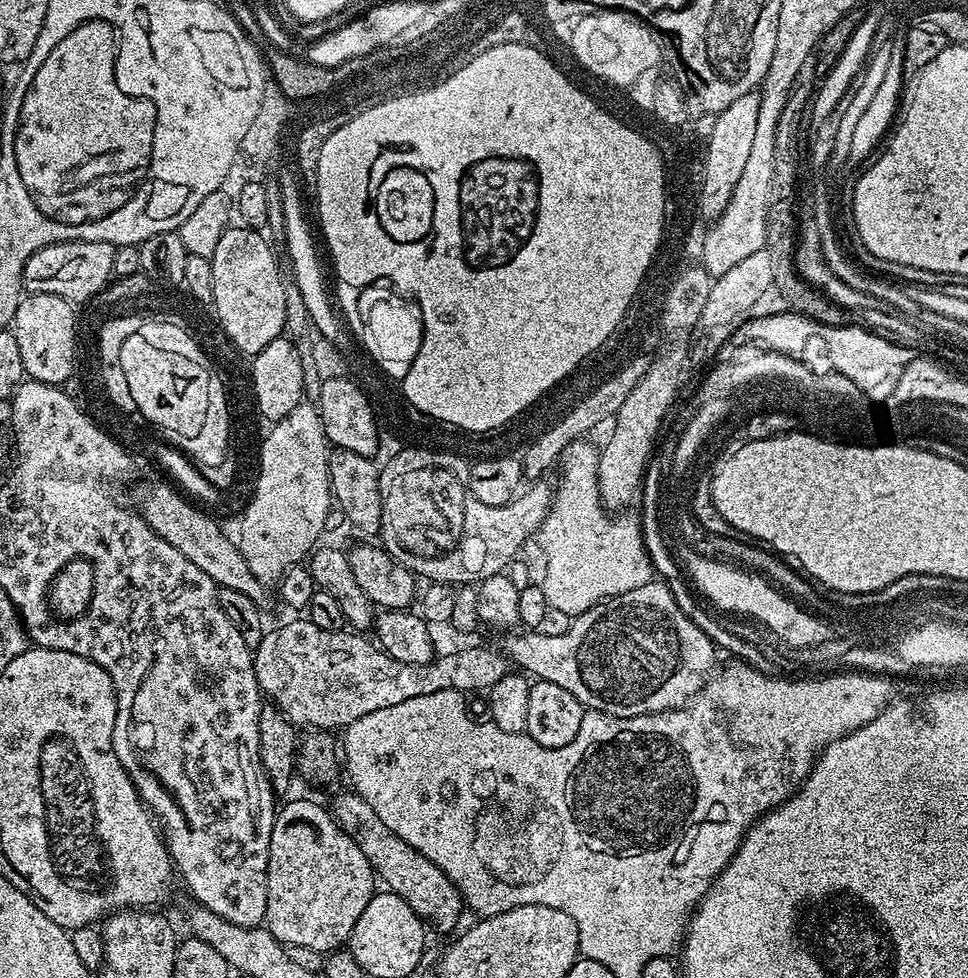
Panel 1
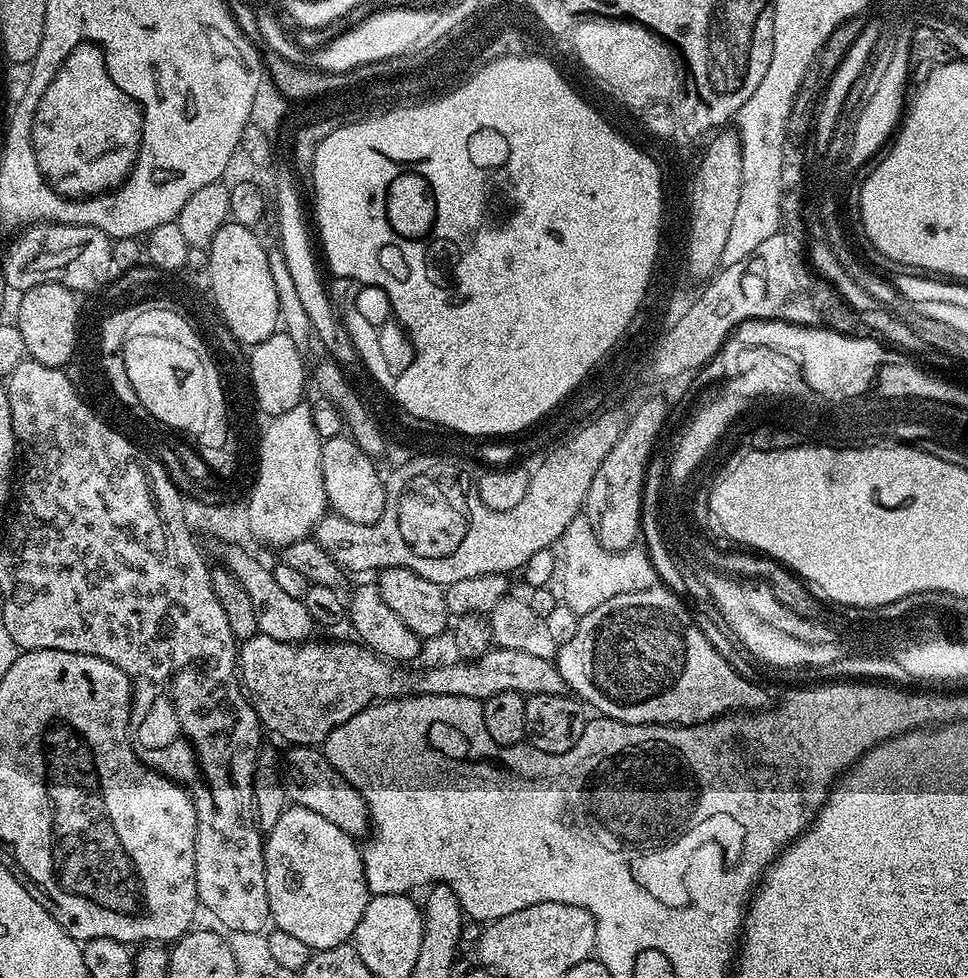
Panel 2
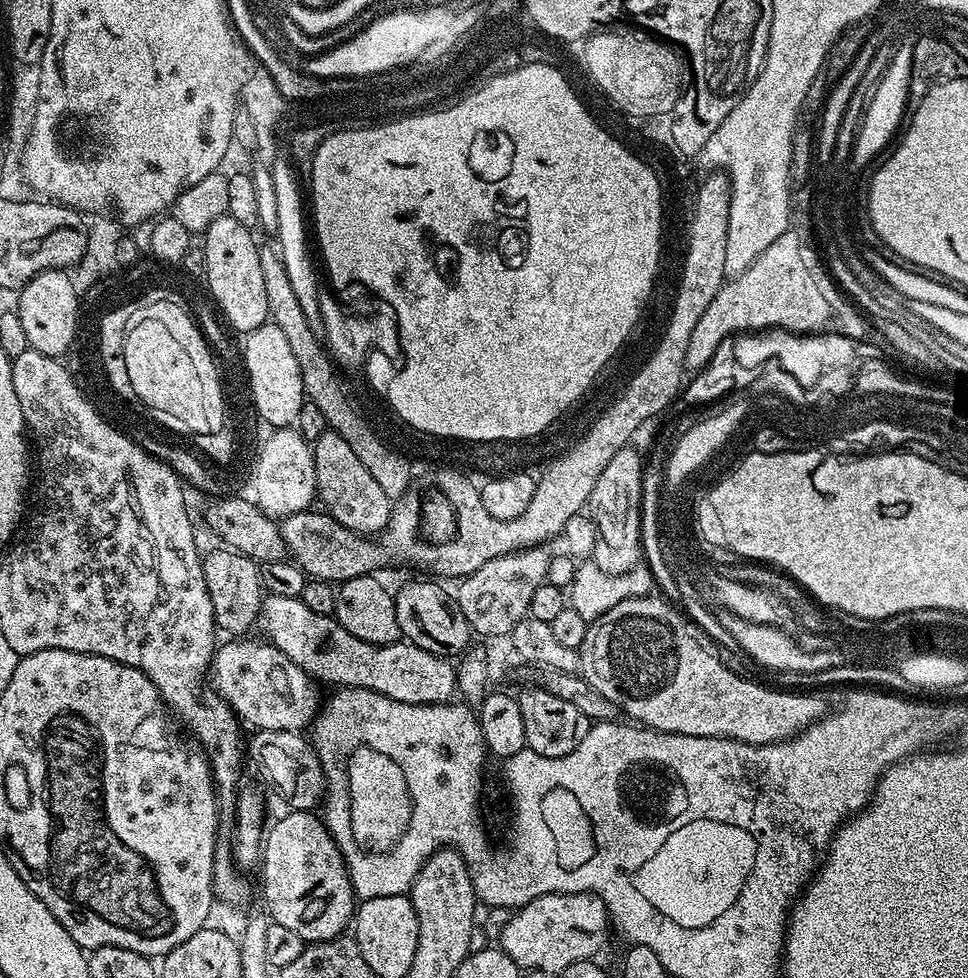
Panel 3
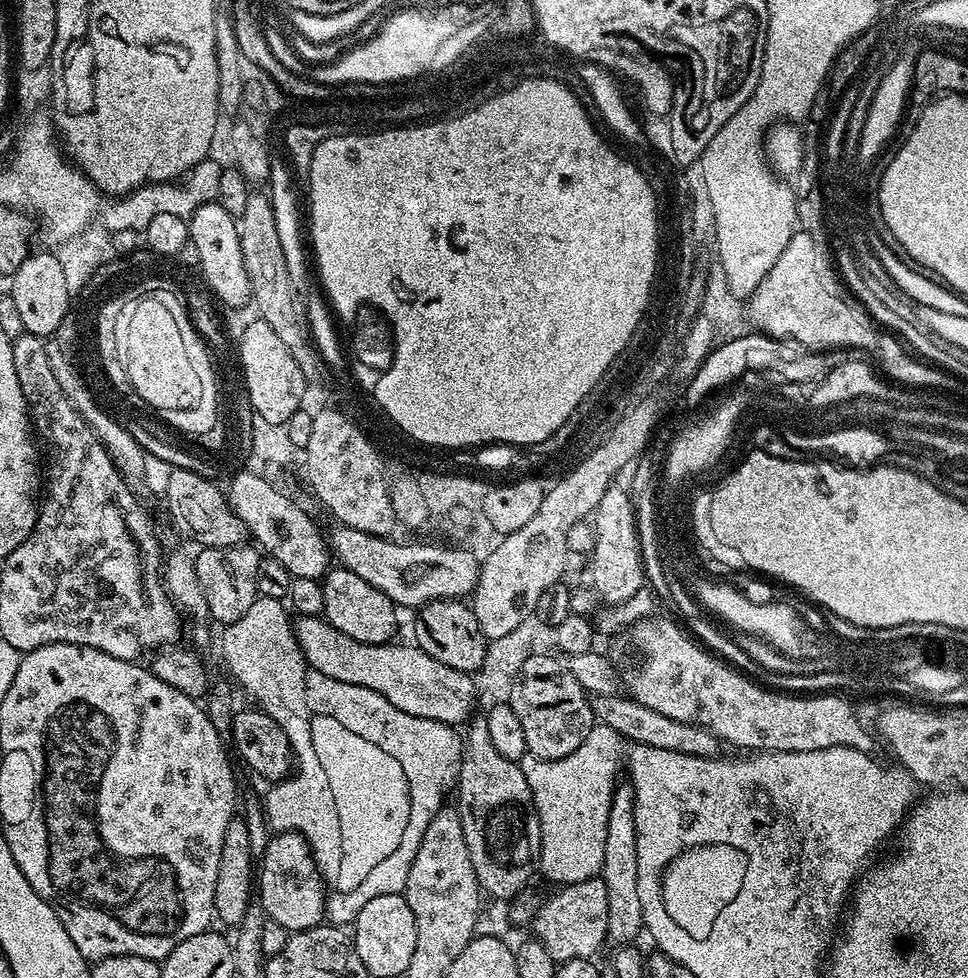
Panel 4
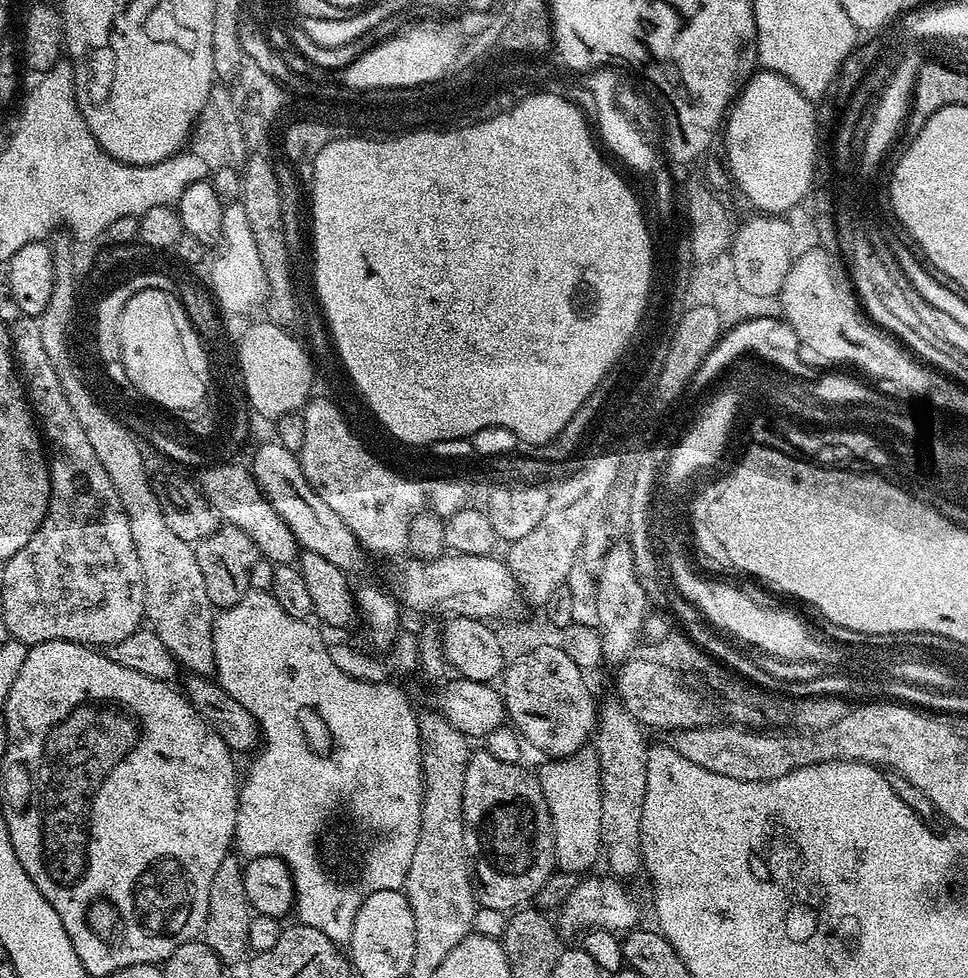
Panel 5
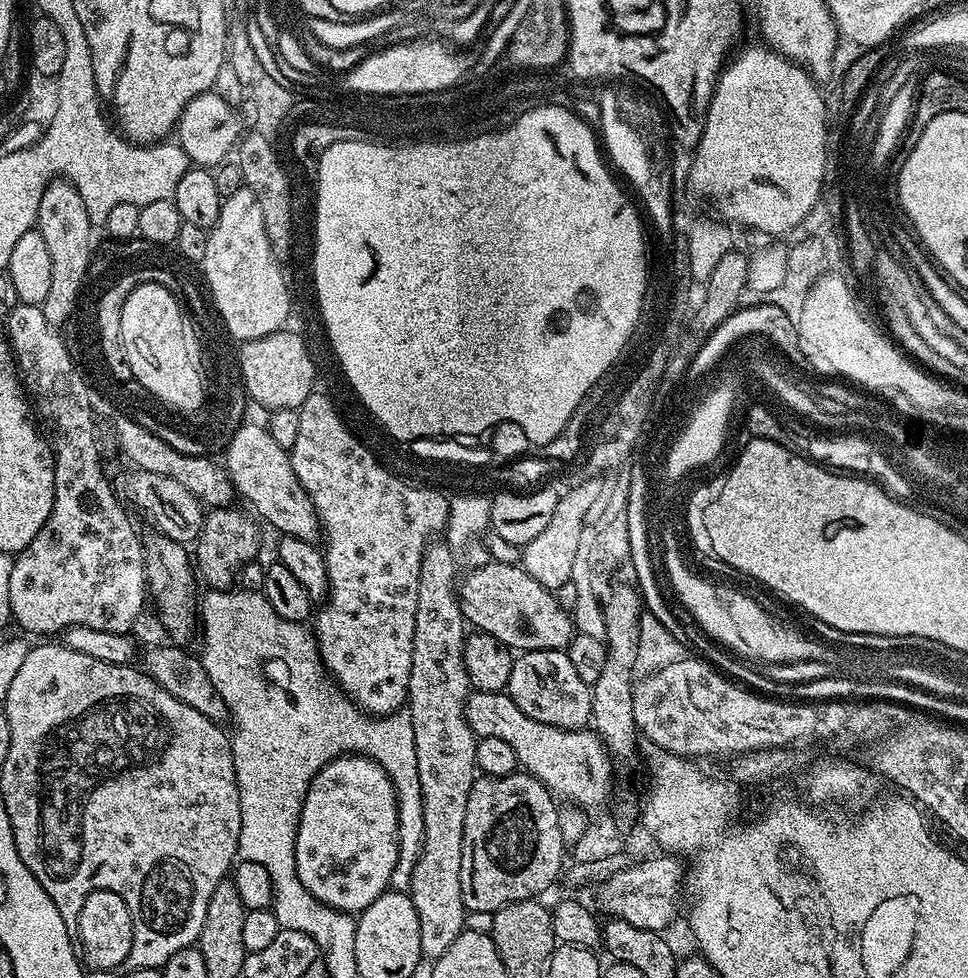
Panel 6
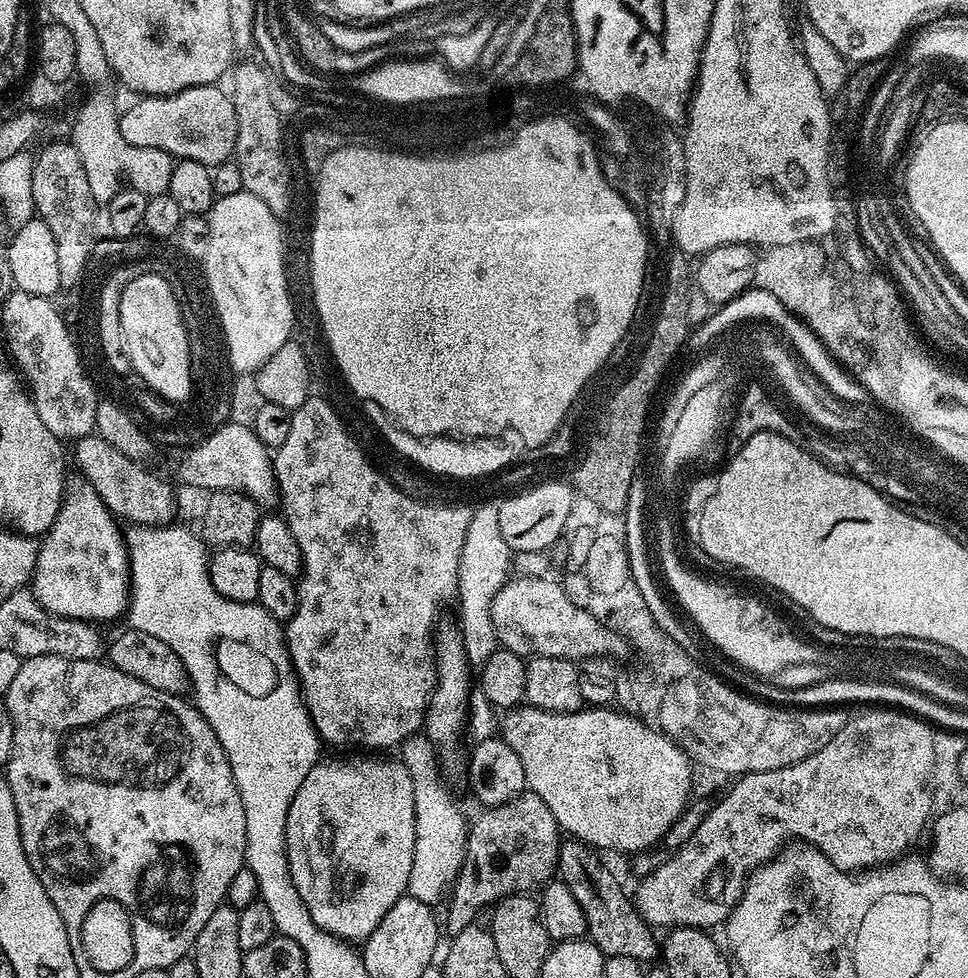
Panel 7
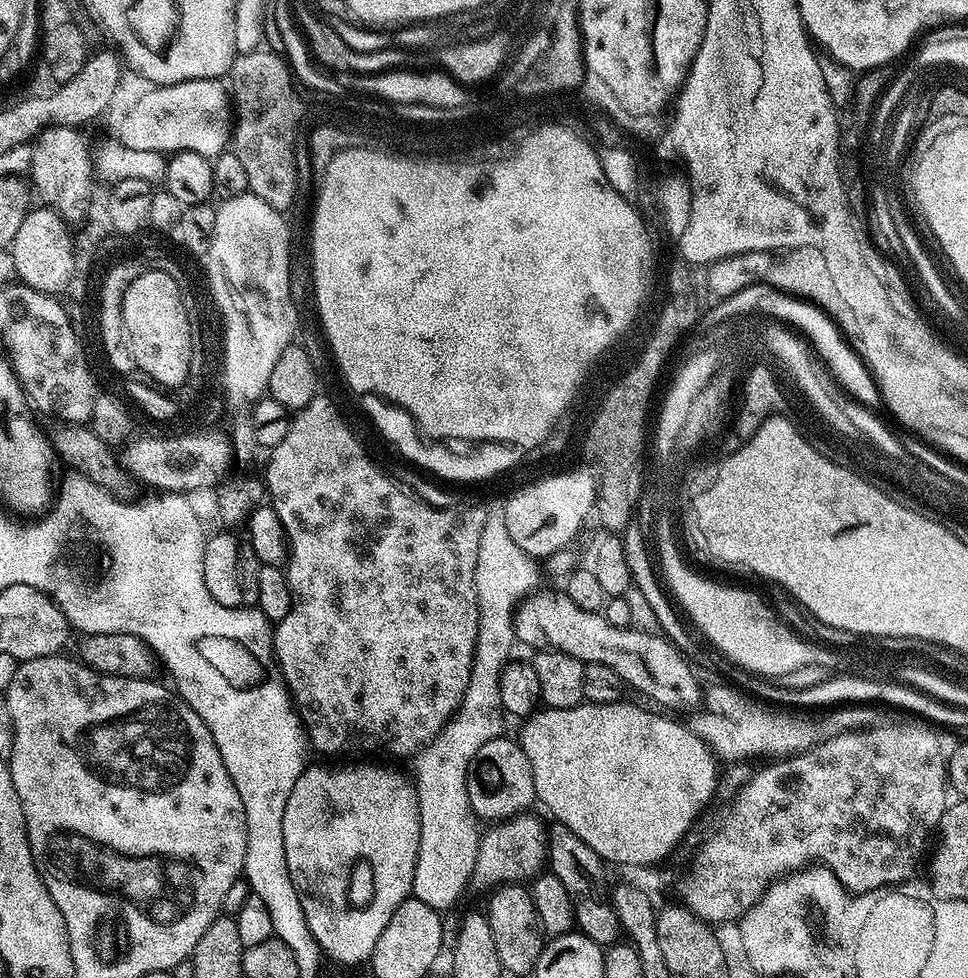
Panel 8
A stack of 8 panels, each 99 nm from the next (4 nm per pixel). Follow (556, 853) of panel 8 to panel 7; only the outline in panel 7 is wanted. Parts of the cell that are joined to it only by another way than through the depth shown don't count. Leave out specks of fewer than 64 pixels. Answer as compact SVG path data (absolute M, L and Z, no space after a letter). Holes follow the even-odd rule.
M564 842L560 845L560 862L558 865L559 879L574 894L574 902L582 906L582 914L586 914L586 936L605 958L634 958L641 962L657 959L658 936L648 925L630 896L622 892L617 880L601 863L601 857L586 844Z

